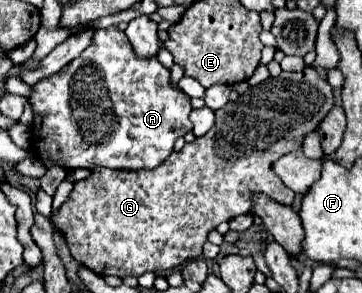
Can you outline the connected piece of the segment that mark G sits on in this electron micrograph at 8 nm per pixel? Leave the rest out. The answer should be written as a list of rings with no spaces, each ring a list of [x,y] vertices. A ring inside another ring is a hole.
[[[304,67],[300,73],[280,73],[264,83],[244,91],[238,101],[228,101],[224,109],[218,109],[216,125],[194,143],[184,145],[182,151],[172,153],[156,169],[142,171],[112,171],[94,169],[86,181],[78,181],[50,221],[66,237],[70,255],[90,271],[98,275],[116,277],[140,277],[148,271],[162,273],[176,269],[190,259],[202,255],[202,245],[208,233],[222,221],[230,221],[236,215],[250,213],[254,209],[254,195],[266,195],[276,203],[290,205],[294,191],[290,191],[280,177],[272,171],[276,159],[290,151],[298,151],[304,135],[316,131],[322,119],[334,107],[334,93],[330,83],[314,69]]]

